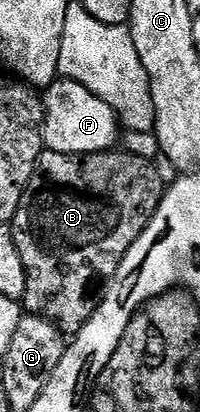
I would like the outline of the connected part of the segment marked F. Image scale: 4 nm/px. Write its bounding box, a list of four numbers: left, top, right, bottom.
[43,79,121,154]

